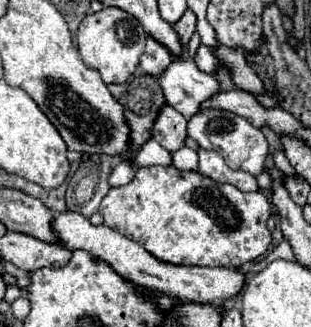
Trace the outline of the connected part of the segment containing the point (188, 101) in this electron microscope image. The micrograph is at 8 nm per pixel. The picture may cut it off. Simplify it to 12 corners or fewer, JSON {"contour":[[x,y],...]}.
{"contour":[[186,55],[174,57],[158,83],[186,119],[220,91]]}

